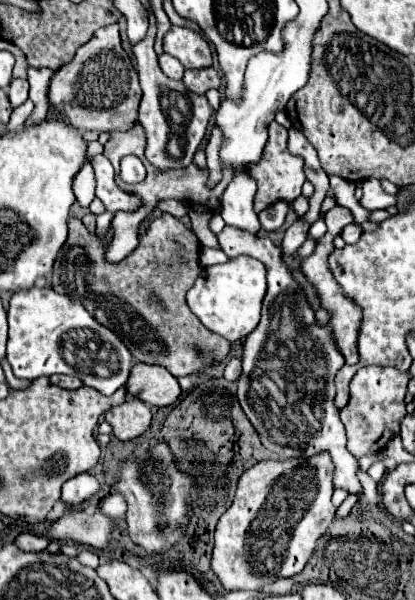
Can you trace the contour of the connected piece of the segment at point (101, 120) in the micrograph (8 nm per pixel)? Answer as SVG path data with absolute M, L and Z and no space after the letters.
M118 24L104 26L94 32L90 42L78 48L72 62L62 66L50 82L50 104L78 130L130 130L138 120L140 104L138 72L128 54L122 50Z

